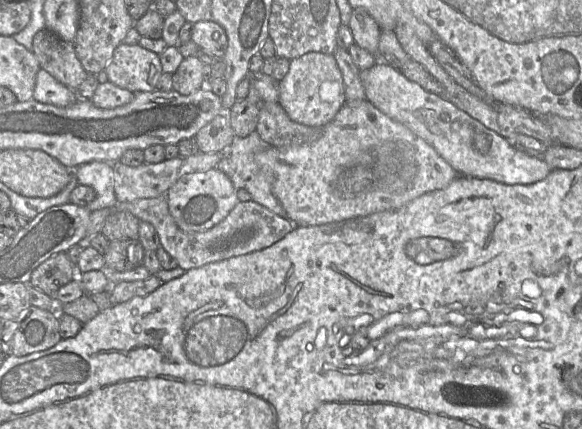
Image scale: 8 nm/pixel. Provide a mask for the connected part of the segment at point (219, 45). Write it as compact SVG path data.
M199 21L193 24L191 32L192 41L219 60L222 60L228 46L225 29L212 21Z

